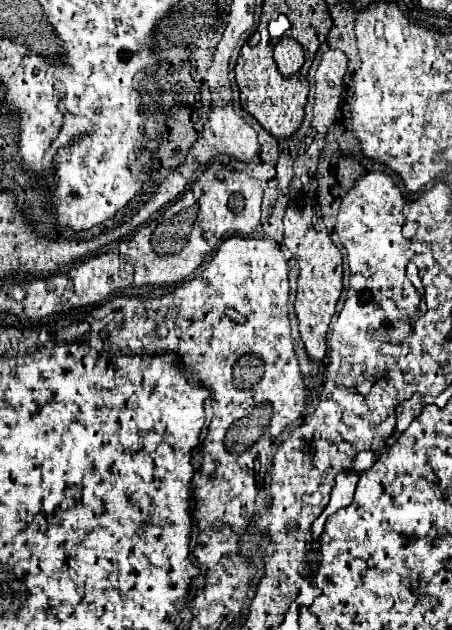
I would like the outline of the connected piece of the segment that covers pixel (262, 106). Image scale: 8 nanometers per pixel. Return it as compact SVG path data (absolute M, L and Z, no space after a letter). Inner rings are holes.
M270 39L256 41L256 71L238 71L238 87L240 87L240 103L242 109L248 111L270 135L278 139L290 139L304 117L304 103L308 95L308 79L306 69L298 71L292 77L282 77L272 59L274 45ZM268 89L268 91L256 91Z

